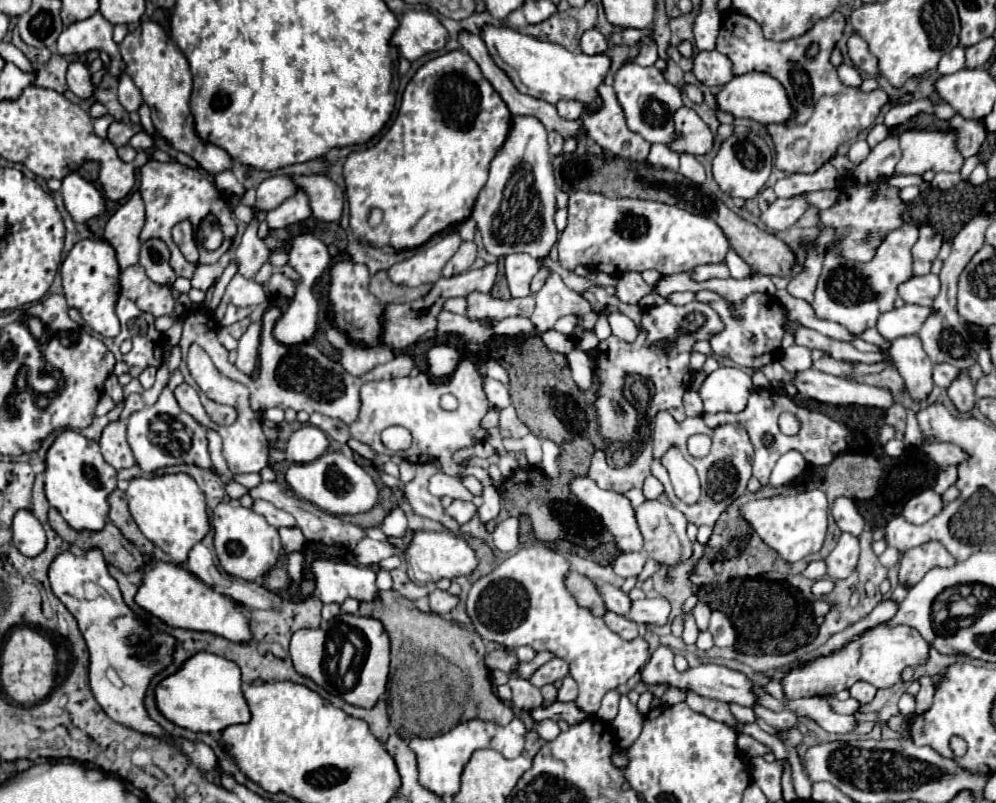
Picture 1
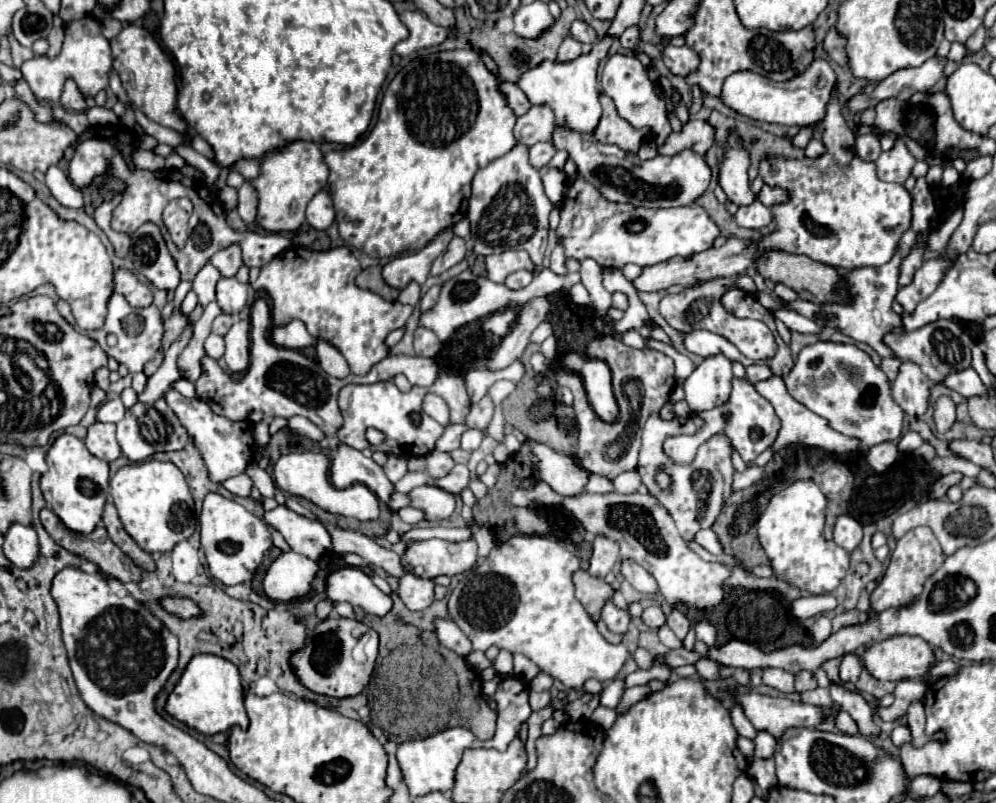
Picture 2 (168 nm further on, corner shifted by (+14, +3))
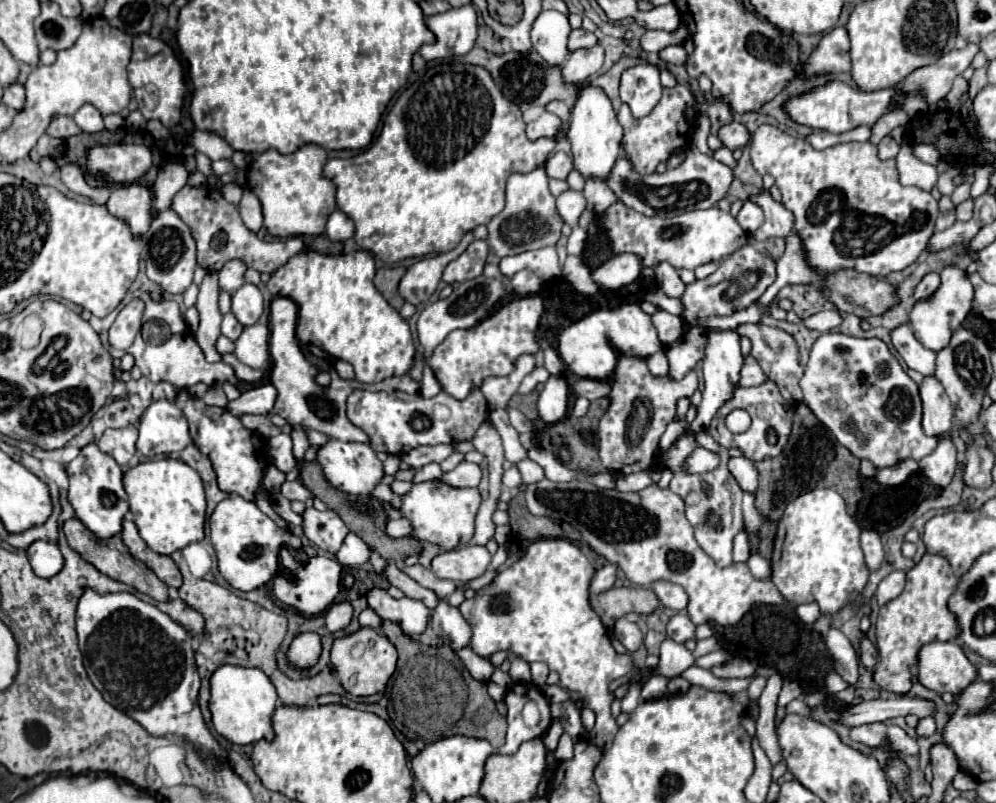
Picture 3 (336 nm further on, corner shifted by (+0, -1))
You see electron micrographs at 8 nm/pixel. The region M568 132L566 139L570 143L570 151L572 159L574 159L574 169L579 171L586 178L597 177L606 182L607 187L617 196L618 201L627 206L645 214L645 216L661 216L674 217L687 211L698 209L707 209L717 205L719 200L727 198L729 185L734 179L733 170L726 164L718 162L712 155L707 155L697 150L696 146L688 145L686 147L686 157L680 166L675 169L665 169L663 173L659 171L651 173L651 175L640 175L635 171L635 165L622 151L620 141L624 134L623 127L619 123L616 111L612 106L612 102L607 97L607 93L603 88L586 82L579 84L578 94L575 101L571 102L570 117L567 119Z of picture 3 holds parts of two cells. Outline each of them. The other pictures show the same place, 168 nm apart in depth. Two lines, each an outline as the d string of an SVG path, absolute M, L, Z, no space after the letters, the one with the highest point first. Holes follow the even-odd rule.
M586 82L579 84L575 101L571 102L570 117L567 119L568 132L566 139L570 143L574 169L586 178L603 179L610 176L615 162L623 153L620 141L624 134L612 102L603 88Z
M690 144L685 149L686 157L680 166L665 169L663 173L656 171L651 175L640 175L636 172L635 165L627 153L623 152L604 182L624 206L645 216L674 217L687 211L711 208L717 205L719 200L727 198L729 185L734 179L732 168L718 162L712 155L699 152L696 146Z

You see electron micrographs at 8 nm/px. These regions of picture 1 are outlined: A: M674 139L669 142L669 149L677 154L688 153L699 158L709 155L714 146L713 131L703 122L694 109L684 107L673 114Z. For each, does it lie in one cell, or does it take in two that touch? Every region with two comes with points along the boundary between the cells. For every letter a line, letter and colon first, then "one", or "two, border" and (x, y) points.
A: one

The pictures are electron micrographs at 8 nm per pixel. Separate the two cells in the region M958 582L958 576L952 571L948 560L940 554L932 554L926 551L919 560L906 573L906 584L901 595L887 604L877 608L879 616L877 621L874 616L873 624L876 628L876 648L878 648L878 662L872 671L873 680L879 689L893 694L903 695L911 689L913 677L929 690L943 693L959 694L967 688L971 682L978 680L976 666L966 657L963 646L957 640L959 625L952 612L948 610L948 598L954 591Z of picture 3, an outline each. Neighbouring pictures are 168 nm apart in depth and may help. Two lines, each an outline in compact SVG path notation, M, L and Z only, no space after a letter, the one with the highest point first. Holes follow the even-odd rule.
M926 551L906 573L906 584L901 595L877 608L879 616L874 616L876 628L876 648L878 662L872 671L873 680L879 689L903 695L911 689L916 667L917 654L921 646L936 641L957 639L959 625L952 612L948 610L948 598L954 591L958 576L952 571L948 560L940 554Z
M957 639L936 641L921 646L917 654L914 677L924 688L935 691L939 695L947 692L959 694L971 682L978 680L976 666L968 660L963 652L963 646Z

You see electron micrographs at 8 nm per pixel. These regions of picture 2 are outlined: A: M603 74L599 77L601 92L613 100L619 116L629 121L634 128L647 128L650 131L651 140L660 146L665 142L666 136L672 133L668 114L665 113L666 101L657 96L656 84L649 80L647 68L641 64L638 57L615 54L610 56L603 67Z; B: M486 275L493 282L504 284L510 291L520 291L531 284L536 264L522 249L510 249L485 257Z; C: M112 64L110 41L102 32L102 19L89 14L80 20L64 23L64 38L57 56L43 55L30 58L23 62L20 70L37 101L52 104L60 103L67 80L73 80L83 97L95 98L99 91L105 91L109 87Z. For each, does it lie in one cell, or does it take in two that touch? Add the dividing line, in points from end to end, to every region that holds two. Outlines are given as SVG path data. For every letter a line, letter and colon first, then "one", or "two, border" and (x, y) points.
A: one
B: two, border (533, 273), (524, 269), (512, 271), (504, 278), (502, 283)
C: one

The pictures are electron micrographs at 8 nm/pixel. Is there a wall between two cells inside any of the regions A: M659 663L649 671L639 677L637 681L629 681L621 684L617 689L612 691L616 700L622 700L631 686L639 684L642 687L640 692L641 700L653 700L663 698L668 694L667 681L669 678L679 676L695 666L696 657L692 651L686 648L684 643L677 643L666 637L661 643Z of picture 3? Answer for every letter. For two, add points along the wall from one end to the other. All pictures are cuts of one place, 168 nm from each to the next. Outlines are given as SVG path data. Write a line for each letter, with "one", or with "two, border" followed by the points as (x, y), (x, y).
A: two, border (667, 679), (662, 675), (653, 675), (641, 686)

